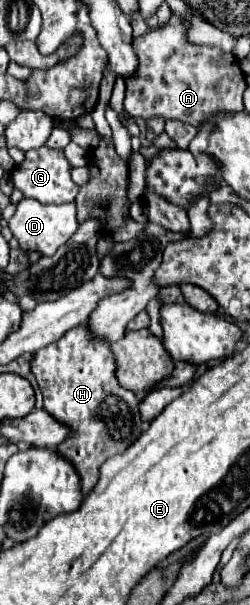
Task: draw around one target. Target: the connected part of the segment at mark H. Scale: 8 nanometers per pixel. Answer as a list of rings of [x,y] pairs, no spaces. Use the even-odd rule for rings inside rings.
[[[86,324],[68,330],[58,342],[38,350],[30,366],[44,396],[44,410],[76,430],[56,450],[76,466],[82,480],[82,494],[88,494],[98,482],[100,466],[110,456],[124,452],[142,434],[138,398],[118,384],[110,342],[96,338]]]

